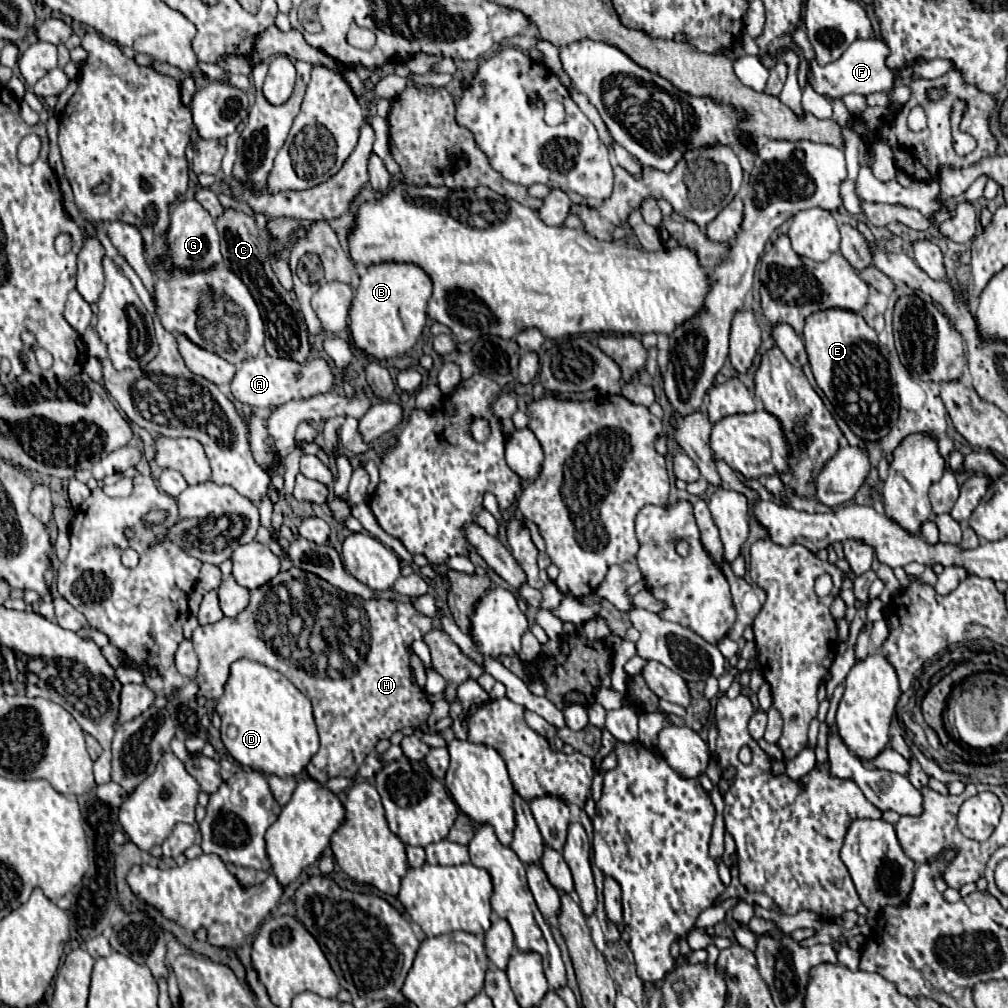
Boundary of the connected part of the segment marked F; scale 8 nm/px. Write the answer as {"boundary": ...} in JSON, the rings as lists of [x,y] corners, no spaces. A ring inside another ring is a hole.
{"boundary":[[[857,39],[837,61],[827,63],[827,65],[819,65],[817,59],[813,59],[809,63],[809,71],[807,71],[807,81],[811,83],[811,87],[823,95],[825,99],[831,101],[833,105],[833,119],[841,125],[841,127],[851,127],[853,125],[853,117],[847,111],[843,97],[849,93],[859,93],[859,95],[871,95],[871,93],[879,93],[879,91],[891,91],[893,89],[893,81],[897,77],[911,77],[911,65],[899,71],[891,71],[885,65],[885,57],[887,57],[889,49],[883,41],[879,39]]]}

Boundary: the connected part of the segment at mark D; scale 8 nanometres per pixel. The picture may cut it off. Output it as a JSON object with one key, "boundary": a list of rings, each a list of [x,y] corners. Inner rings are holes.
{"boundary":[[[239,659],[231,665],[217,713],[221,717],[221,739],[229,755],[237,763],[265,775],[295,777],[319,749],[311,701],[283,673],[263,663]]]}

